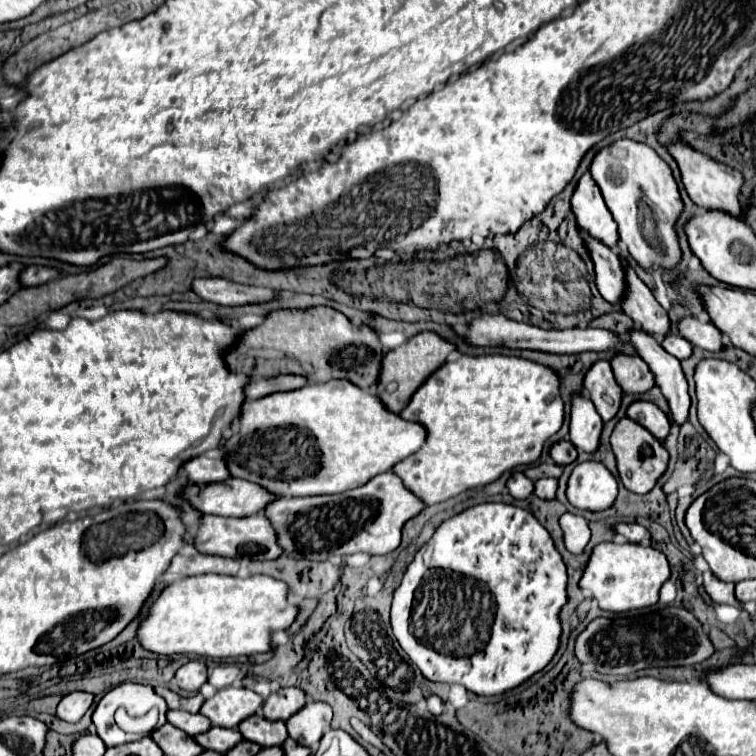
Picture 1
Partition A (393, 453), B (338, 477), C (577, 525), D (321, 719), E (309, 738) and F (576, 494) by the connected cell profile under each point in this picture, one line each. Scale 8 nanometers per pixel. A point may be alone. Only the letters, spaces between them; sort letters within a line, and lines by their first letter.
A B
C
D E
F

